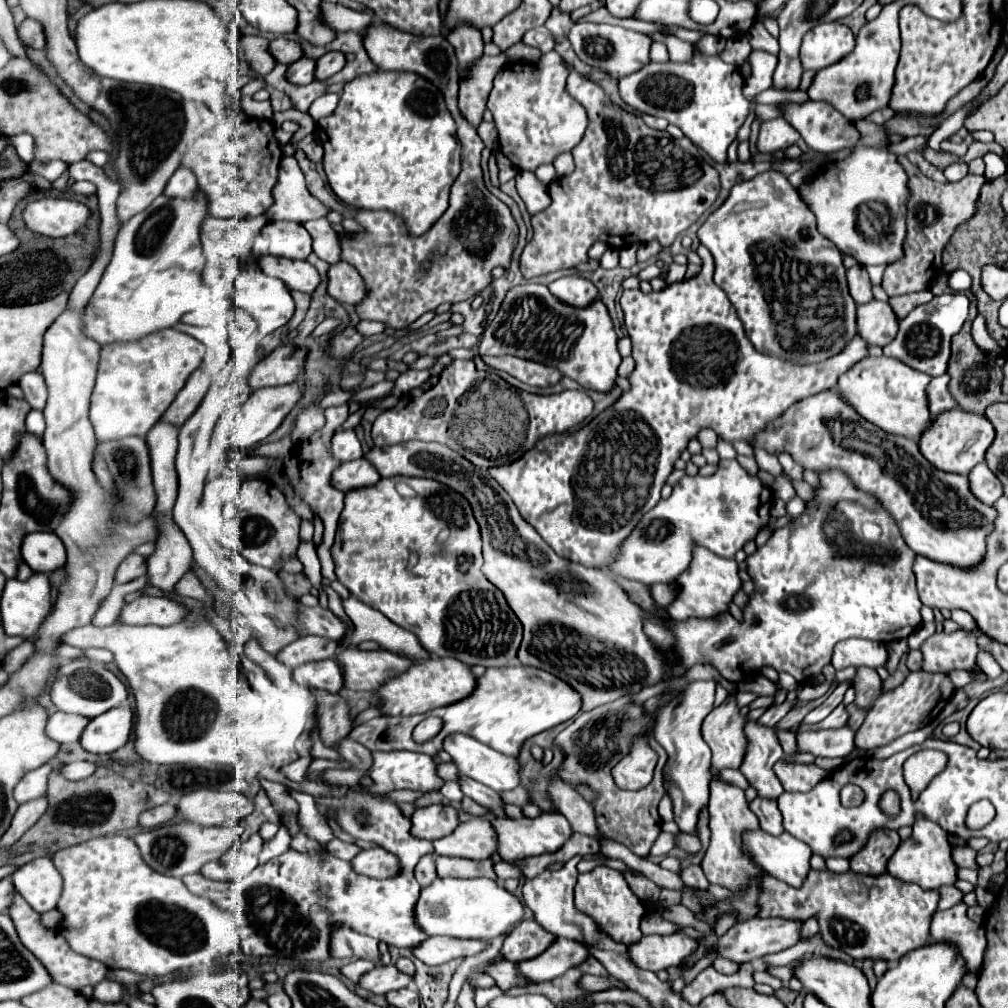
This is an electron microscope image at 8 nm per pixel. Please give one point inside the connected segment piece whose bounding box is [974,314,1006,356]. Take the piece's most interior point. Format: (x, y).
(981, 335)

